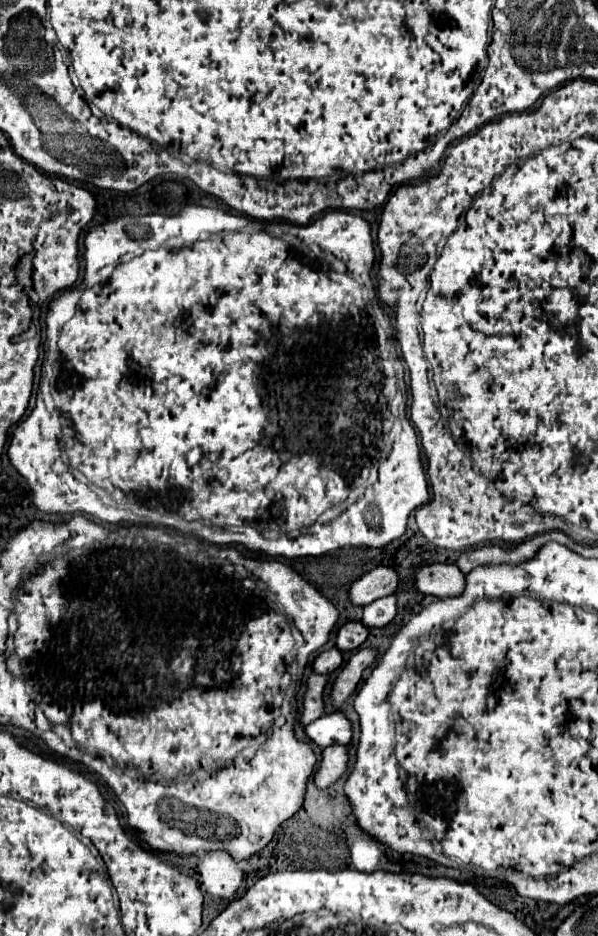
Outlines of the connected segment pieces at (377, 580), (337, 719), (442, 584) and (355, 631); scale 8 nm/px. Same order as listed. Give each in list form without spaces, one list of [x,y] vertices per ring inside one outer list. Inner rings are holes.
[[[375,567],[373,571],[365,573],[349,587],[349,601],[355,607],[365,607],[375,599],[387,597],[395,591],[399,579],[393,567]]]
[[[335,711],[331,715],[323,715],[317,721],[309,723],[305,727],[305,735],[309,741],[325,749],[329,745],[347,745],[351,741],[353,731],[345,715],[341,711]]]
[[[433,563],[417,569],[413,583],[419,593],[455,597],[465,587],[465,575],[453,563]]]
[[[349,621],[345,623],[339,631],[337,631],[337,639],[335,639],[335,647],[341,651],[341,653],[347,653],[347,651],[355,651],[369,635],[369,629],[359,623],[359,621]]]

